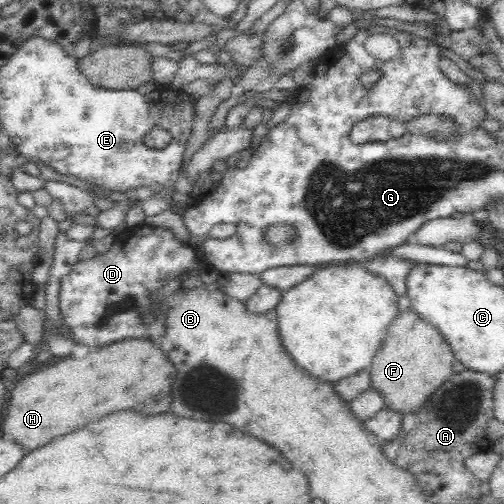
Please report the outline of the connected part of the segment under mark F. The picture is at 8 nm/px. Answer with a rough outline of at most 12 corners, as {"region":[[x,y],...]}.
{"region":[[412,308],[375,352],[370,387],[416,412],[453,375],[454,353]]}

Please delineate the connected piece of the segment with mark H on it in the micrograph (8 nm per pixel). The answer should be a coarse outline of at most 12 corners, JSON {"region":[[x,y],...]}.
{"region":[[159,343],[108,344],[17,378],[4,437],[32,451],[126,408],[164,412]]}

